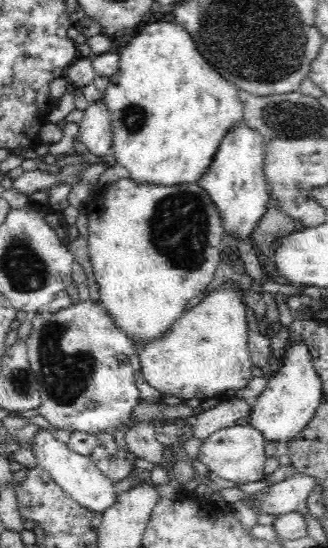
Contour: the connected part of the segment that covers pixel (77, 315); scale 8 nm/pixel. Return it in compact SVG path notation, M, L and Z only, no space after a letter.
M100 300L72 303L59 312L42 309L31 315L32 329L26 338L30 370L35 374L41 398L39 415L45 417L55 429L69 433L85 432L91 435L112 434L121 448L127 450L125 434L136 426L133 410L141 401L134 375L141 371L140 360L132 340L129 340Z

